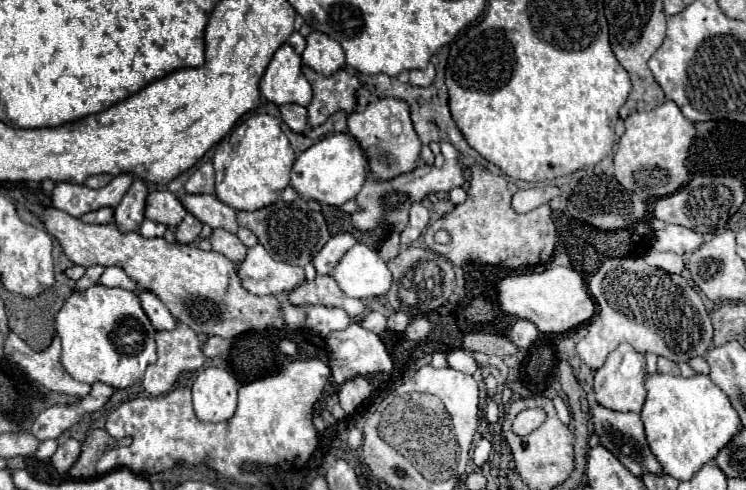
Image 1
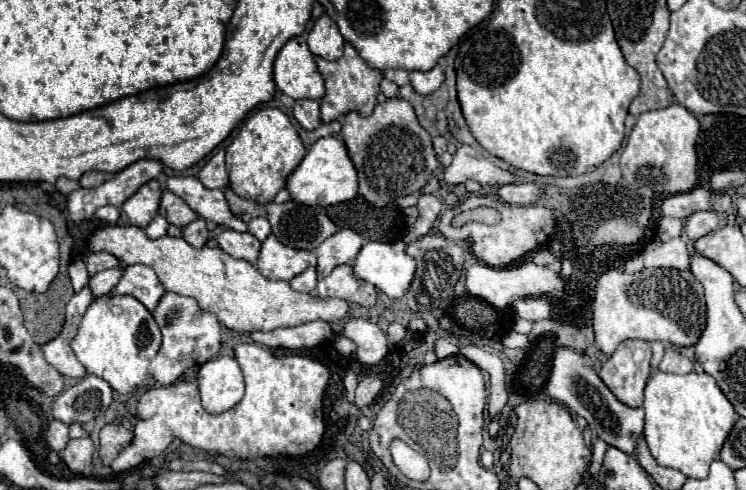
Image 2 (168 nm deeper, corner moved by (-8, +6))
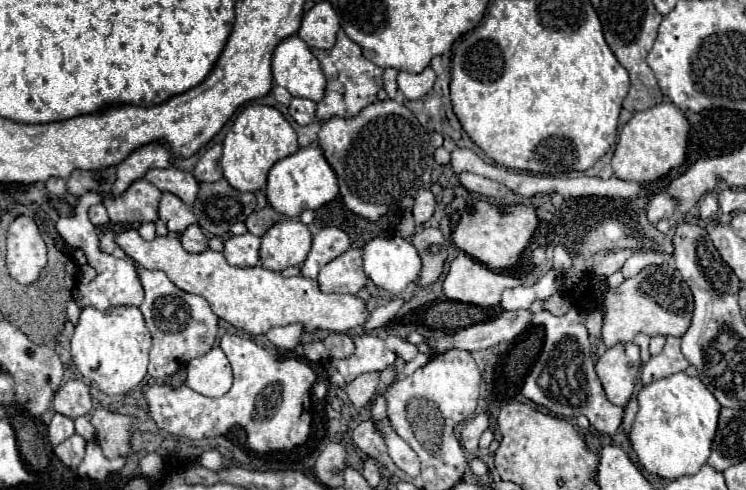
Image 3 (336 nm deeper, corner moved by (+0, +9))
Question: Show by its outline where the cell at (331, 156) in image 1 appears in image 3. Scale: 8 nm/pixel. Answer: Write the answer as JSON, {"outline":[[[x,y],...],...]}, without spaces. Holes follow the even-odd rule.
{"outline":[[[318,146],[298,150],[296,154],[278,160],[268,172],[268,184],[266,184],[268,204],[286,218],[296,220],[304,210],[318,210],[326,202],[334,200],[336,194],[338,194],[336,174],[334,174],[334,170],[330,170],[326,158]]]}

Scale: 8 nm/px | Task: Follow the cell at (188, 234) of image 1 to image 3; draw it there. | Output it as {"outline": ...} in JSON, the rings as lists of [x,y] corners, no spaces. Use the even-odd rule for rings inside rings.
{"outline":[[[198,224],[188,226],[180,234],[180,242],[182,242],[184,250],[188,250],[188,252],[204,252],[204,250],[208,250],[208,236],[200,230]]]}

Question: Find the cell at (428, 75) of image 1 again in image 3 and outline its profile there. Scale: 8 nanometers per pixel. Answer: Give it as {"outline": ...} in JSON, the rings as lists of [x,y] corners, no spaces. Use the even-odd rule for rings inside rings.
{"outline":[[[426,68],[420,74],[400,72],[398,74],[398,90],[404,94],[406,100],[418,100],[432,90],[434,80],[436,80],[436,74],[432,68]]]}

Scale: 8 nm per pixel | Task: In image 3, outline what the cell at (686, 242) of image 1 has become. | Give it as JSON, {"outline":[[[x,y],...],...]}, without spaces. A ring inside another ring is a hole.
{"outline":[[[714,192],[706,194],[706,196],[700,200],[698,212],[700,212],[700,218],[710,218],[710,216],[714,216],[714,214],[718,212],[718,198],[716,198]]]}

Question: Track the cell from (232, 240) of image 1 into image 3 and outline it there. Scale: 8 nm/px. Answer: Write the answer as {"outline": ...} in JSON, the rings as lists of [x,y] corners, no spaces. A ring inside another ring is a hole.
{"outline":[[[254,234],[232,236],[224,242],[224,256],[232,266],[258,266],[260,264],[260,238]]]}

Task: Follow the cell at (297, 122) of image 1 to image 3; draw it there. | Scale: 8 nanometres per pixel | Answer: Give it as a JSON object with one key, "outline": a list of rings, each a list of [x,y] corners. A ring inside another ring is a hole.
{"outline":[[[292,98],[290,114],[300,126],[312,124],[316,120],[316,102],[306,100],[306,98]]]}

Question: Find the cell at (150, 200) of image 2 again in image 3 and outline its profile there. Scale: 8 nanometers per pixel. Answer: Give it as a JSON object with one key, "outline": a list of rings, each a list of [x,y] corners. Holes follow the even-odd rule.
{"outline":[[[140,178],[140,180],[132,182],[126,188],[124,194],[120,194],[116,198],[108,198],[102,204],[106,206],[106,210],[110,214],[110,220],[114,224],[144,224],[144,222],[156,222],[158,220],[158,202],[160,202],[160,198],[162,198],[162,192],[154,184]]]}

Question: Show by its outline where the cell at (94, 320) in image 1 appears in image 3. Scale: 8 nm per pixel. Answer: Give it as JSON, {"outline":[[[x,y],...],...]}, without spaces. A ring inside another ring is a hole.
{"outline":[[[82,308],[80,322],[72,336],[70,354],[80,374],[86,380],[96,382],[102,392],[112,396],[124,394],[144,380],[150,346],[152,336],[138,308],[114,308],[104,312],[94,308]]]}

